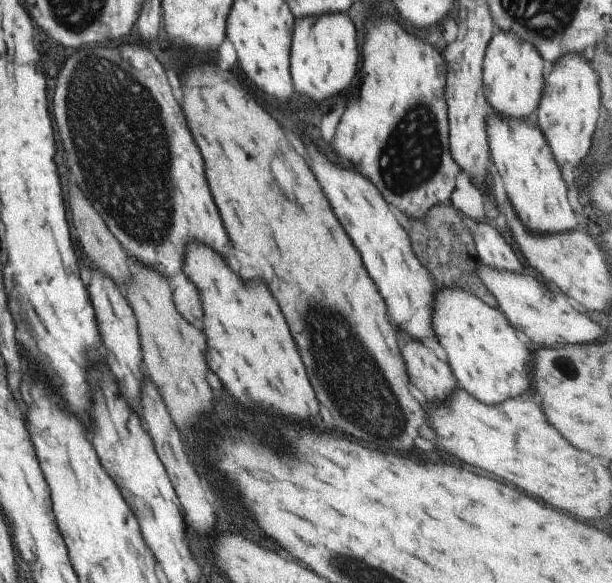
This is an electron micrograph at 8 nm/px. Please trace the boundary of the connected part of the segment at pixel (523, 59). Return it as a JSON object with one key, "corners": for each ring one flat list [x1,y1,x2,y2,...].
{"corners":[[498,29,486,45,482,67,481,83,485,101,490,108,489,112,495,113,497,117,511,119,532,117,542,96,546,70,542,62,543,59,531,43,521,41,515,33,511,35,511,31]]}

